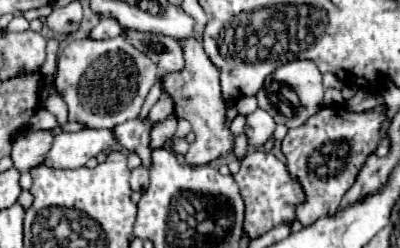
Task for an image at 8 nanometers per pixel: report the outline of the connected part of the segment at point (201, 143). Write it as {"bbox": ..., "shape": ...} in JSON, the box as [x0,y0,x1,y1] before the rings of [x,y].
{"bbox":[164,37,234,165],"shape":[[[196,37],[178,39],[182,53],[184,53],[184,69],[176,73],[168,73],[164,79],[164,89],[172,95],[176,105],[176,117],[184,117],[190,121],[196,133],[196,141],[190,145],[188,153],[184,155],[186,165],[208,165],[210,161],[218,159],[222,153],[232,151],[234,139],[230,129],[224,127],[224,111],[226,103],[222,101],[218,71],[208,59],[206,51],[202,49],[202,41]]]}

